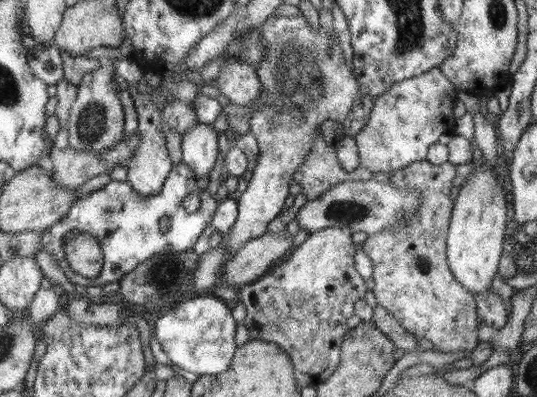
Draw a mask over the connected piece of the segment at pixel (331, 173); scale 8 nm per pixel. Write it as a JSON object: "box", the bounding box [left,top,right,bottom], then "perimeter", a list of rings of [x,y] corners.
{"box":[294,128,375,202],"perimeter":[[[318,128],[314,147],[306,156],[305,162],[296,170],[294,182],[302,187],[305,200],[311,202],[323,196],[329,188],[345,181],[369,180],[375,172],[365,170],[363,174],[355,174],[355,170],[345,170],[337,158],[336,145],[330,147],[325,143],[321,129]]]}

